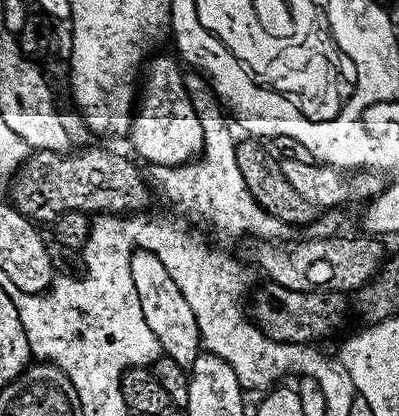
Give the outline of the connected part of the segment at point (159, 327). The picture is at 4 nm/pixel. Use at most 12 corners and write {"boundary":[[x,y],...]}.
{"boundary":[[154,253],[130,270],[140,307],[163,354],[193,365],[196,315]]}

